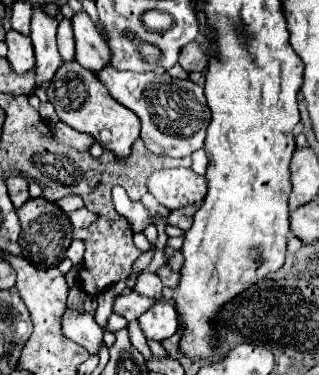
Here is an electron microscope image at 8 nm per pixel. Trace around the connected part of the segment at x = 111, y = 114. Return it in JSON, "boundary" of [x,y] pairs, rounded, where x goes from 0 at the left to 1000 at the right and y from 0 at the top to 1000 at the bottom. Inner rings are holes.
{"boundary":[[[223,165],[223,171],[197,171],[172,208],[160,213],[154,235],[147,235],[147,256],[154,272],[172,283],[179,309],[191,315],[191,325],[216,331],[223,341],[285,357],[298,363],[298,373],[361,405],[367,421],[379,416],[404,416],[411,405],[411,384],[436,368],[436,320],[429,304],[411,299],[404,288],[379,283],[367,267],[354,267],[335,245],[335,235],[304,213],[304,203],[266,181],[254,181],[254,171]]]}

